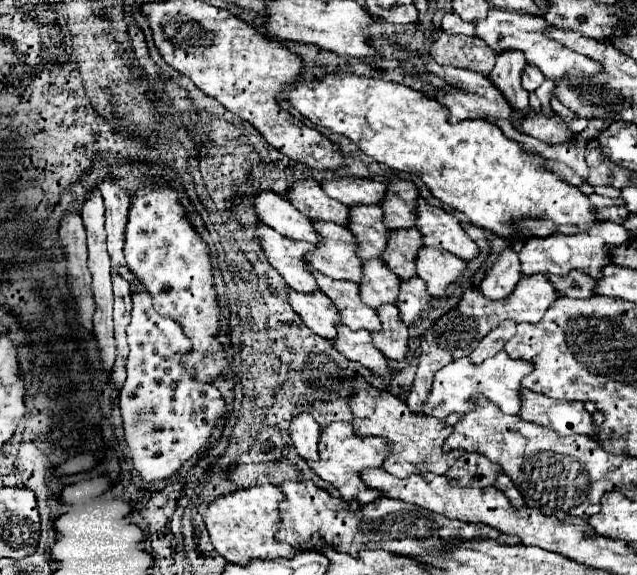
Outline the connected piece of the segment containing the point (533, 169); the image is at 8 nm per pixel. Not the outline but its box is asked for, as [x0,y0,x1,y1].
[284,73,598,237]

